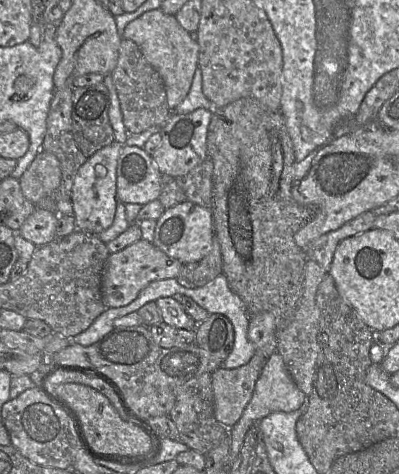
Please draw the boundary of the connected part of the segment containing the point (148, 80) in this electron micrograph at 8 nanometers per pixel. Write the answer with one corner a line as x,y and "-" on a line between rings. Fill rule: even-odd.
123,38
115,69
110,74
120,101
123,122
130,133
136,135
153,126
163,127
171,116
167,104
165,85
158,71
145,59
138,45

